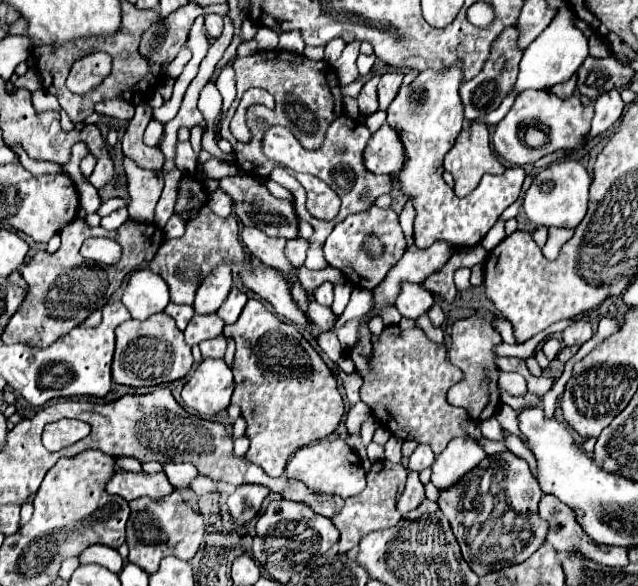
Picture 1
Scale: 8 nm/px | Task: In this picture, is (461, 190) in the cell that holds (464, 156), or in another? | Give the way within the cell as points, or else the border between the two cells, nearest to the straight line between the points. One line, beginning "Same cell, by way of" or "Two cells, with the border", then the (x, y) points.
Same cell, by way of (461, 182)

